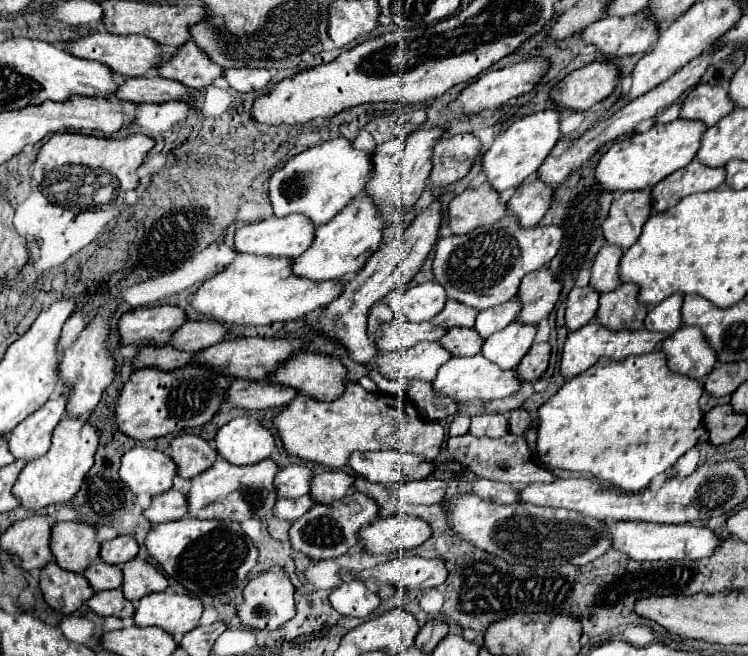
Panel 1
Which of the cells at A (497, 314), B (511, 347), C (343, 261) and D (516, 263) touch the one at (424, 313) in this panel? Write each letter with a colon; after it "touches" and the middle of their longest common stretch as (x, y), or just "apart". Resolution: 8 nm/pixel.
A: apart
B: apart
C: apart
D: touches (443, 287)

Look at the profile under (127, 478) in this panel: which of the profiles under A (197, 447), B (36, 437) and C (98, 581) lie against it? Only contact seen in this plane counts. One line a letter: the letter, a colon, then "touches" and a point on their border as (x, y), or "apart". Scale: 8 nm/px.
A: touches (173, 462)
B: apart
C: apart

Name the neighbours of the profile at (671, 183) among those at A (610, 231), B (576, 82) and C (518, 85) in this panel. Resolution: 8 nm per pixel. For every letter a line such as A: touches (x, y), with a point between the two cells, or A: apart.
A: touches (650, 201)
B: apart
C: apart

